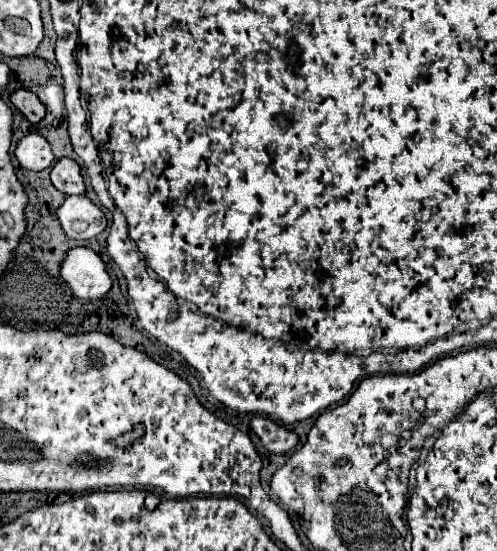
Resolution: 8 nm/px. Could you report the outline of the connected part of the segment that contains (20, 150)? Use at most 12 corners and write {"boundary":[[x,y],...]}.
{"boundary":[[40,134],[24,136],[16,146],[22,168],[50,168],[54,154]]}

